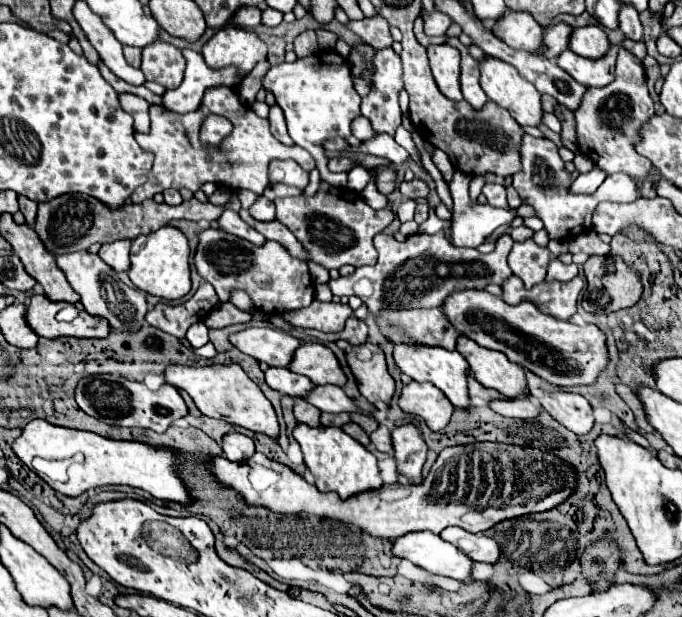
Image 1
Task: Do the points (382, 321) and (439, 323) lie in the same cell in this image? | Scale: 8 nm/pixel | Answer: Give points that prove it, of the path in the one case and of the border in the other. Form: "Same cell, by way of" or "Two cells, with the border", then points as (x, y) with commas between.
Same cell, by way of (410, 323)

